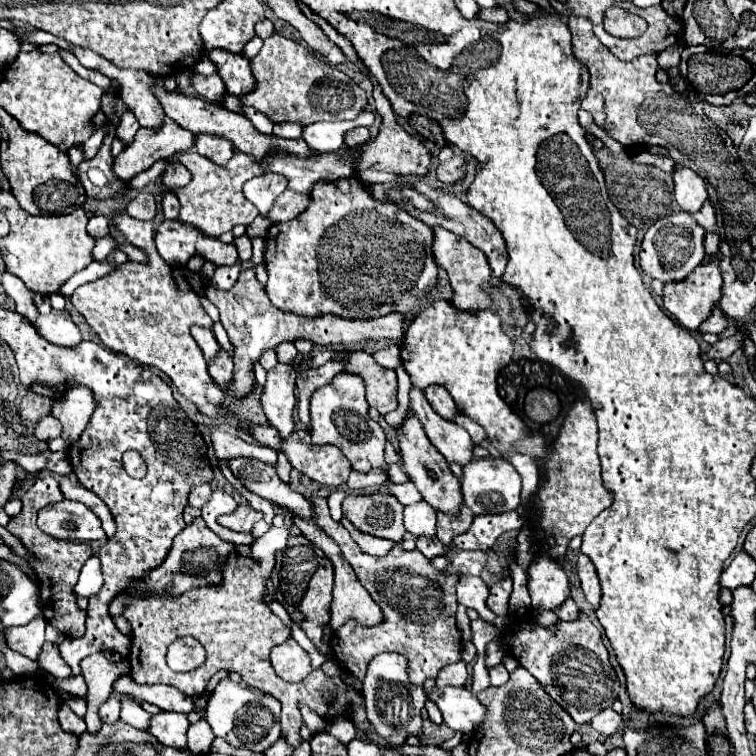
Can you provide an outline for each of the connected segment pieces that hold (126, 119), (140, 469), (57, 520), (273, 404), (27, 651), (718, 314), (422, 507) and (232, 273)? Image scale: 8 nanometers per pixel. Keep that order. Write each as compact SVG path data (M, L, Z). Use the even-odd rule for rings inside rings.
M129 112L127 116L123 116L123 120L119 122L119 126L117 126L117 138L125 144L125 146L129 146L131 144L131 140L135 138L135 134L137 134L137 130L139 130L139 122L137 122L137 118Z
M127 450L127 452L123 454L123 468L125 468L125 472L127 472L131 478L143 478L145 472L147 472L141 454L135 452L135 450Z
M61 500L39 510L39 528L57 540L103 540L99 518L83 504Z
M277 364L267 372L267 382L261 394L263 412L283 438L293 432L293 406L295 406L295 368L291 364Z
M39 614L35 616L35 620L31 620L31 624L23 628L5 628L3 636L11 650L37 660L41 646L45 642L45 618L43 614Z
M715 306L715 308L711 310L711 314L707 316L707 320L703 320L703 322L701 322L699 330L701 330L703 334L705 334L705 332L711 332L711 334L721 334L721 332L727 328L727 324L729 324L727 316L723 316L721 308L719 308L719 306Z
M415 502L405 506L405 530L419 538L419 536L433 536L435 534L435 510L427 502Z
M235 264L235 266L217 266L213 278L209 280L211 284L215 284L217 288L221 290L231 290L233 284L237 282L237 276L241 272L241 264Z

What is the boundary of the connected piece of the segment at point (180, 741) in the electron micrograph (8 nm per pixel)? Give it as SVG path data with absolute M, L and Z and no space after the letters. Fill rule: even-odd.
M161 712L151 718L151 728L149 732L157 736L159 742L165 742L175 748L185 748L187 738L185 732L189 728L187 714L177 714L177 712Z

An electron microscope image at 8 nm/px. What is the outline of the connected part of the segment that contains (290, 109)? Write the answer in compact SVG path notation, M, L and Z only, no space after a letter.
M279 32L269 36L263 42L261 52L251 58L251 70L255 76L255 90L251 90L245 96L239 96L241 104L253 106L259 112L265 112L273 122L299 122L301 126L309 126L321 120L333 122L333 120L355 120L365 108L367 108L367 94L355 84L345 72L325 64L321 58L317 58L311 50L303 48L295 40L287 40Z

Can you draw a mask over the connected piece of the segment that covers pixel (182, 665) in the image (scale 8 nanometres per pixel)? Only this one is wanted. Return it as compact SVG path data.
M185 636L185 638L179 638L177 642L173 642L169 646L166 656L168 666L175 672L193 670L199 664L203 664L203 660L205 660L205 650L191 636Z

